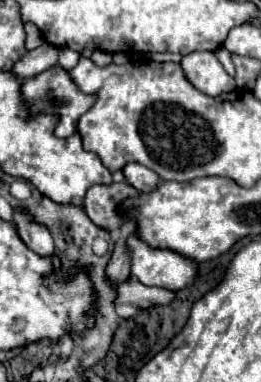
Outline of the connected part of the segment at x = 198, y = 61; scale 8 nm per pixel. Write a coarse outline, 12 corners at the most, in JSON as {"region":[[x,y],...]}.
{"region":[[211,51],[179,61],[187,81],[209,97],[235,91]]}

